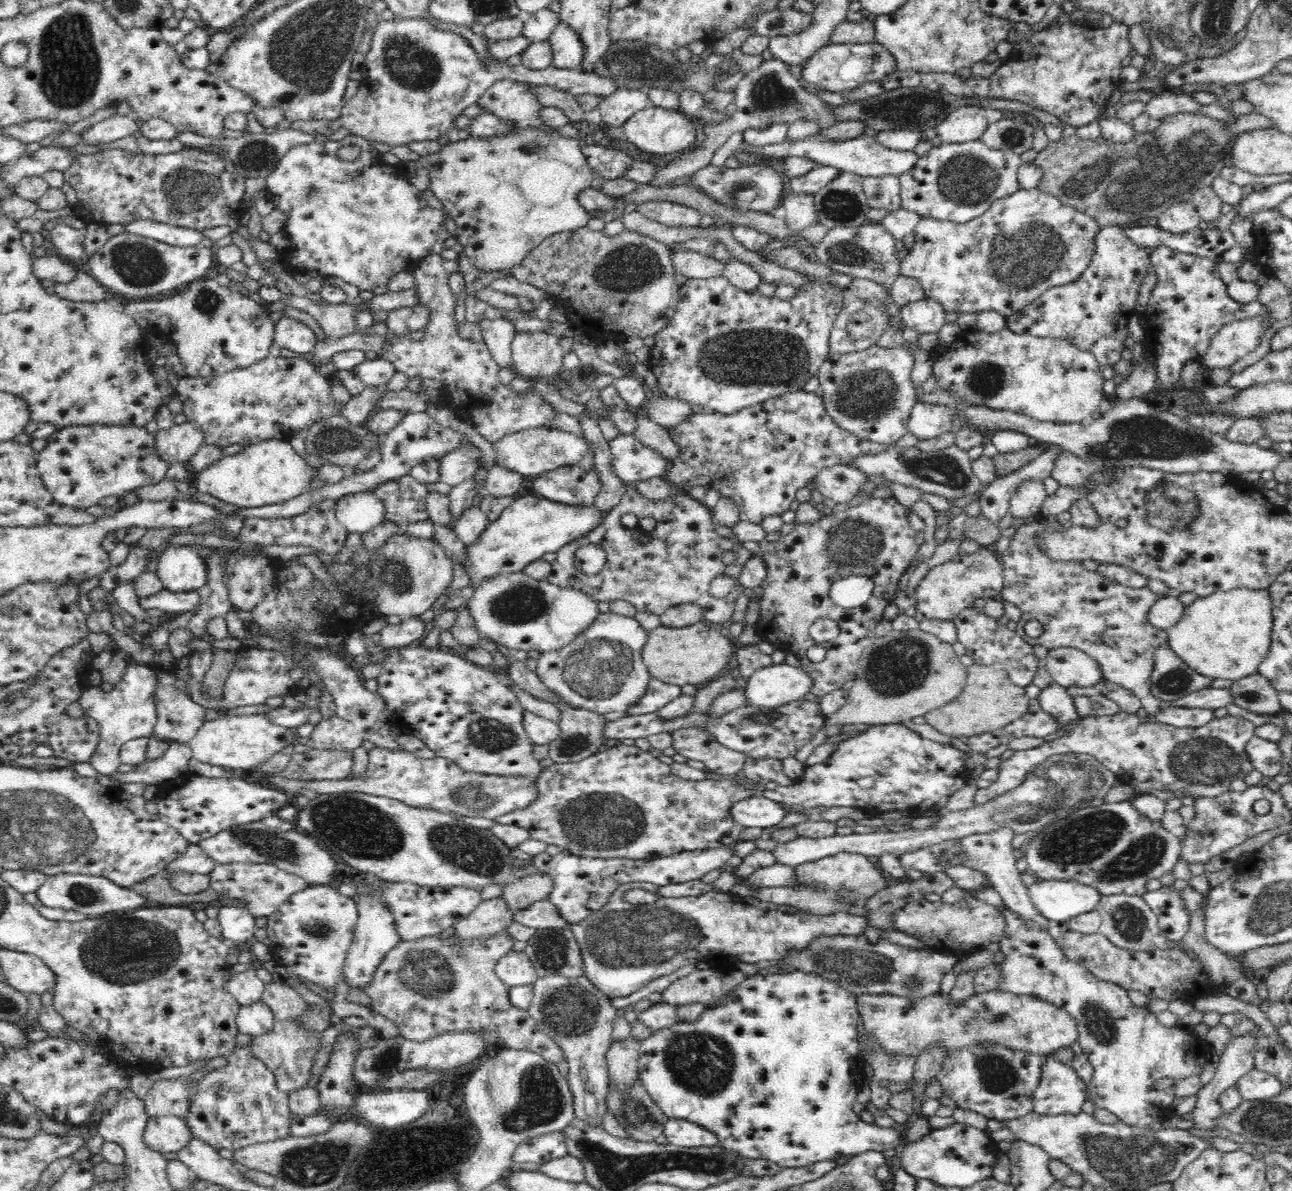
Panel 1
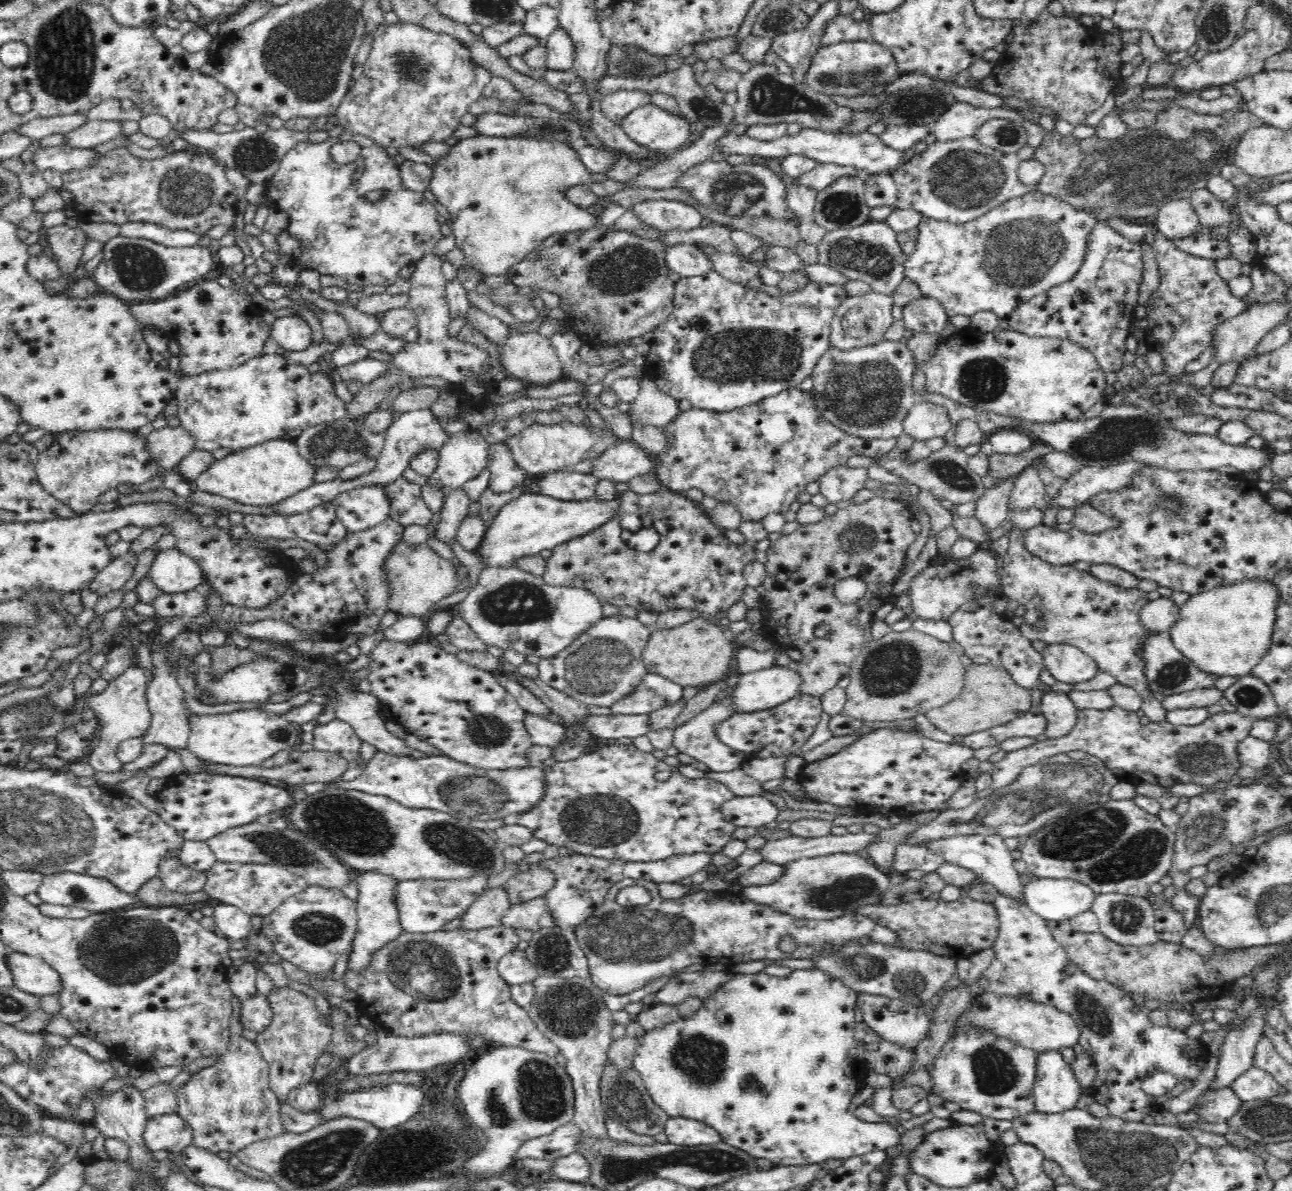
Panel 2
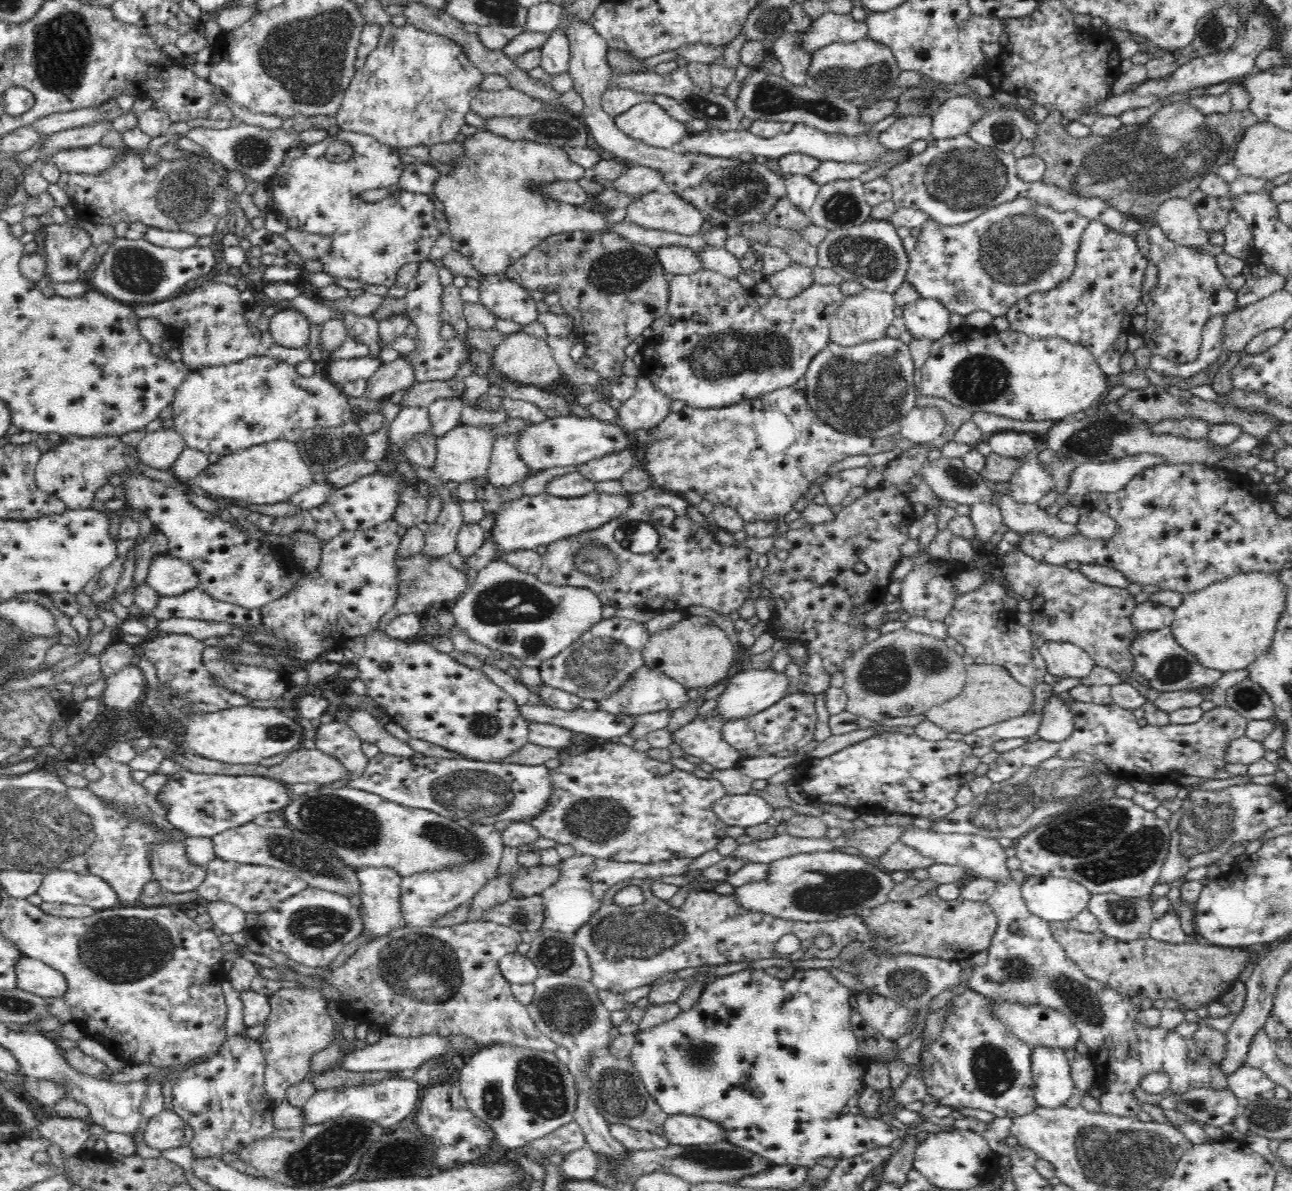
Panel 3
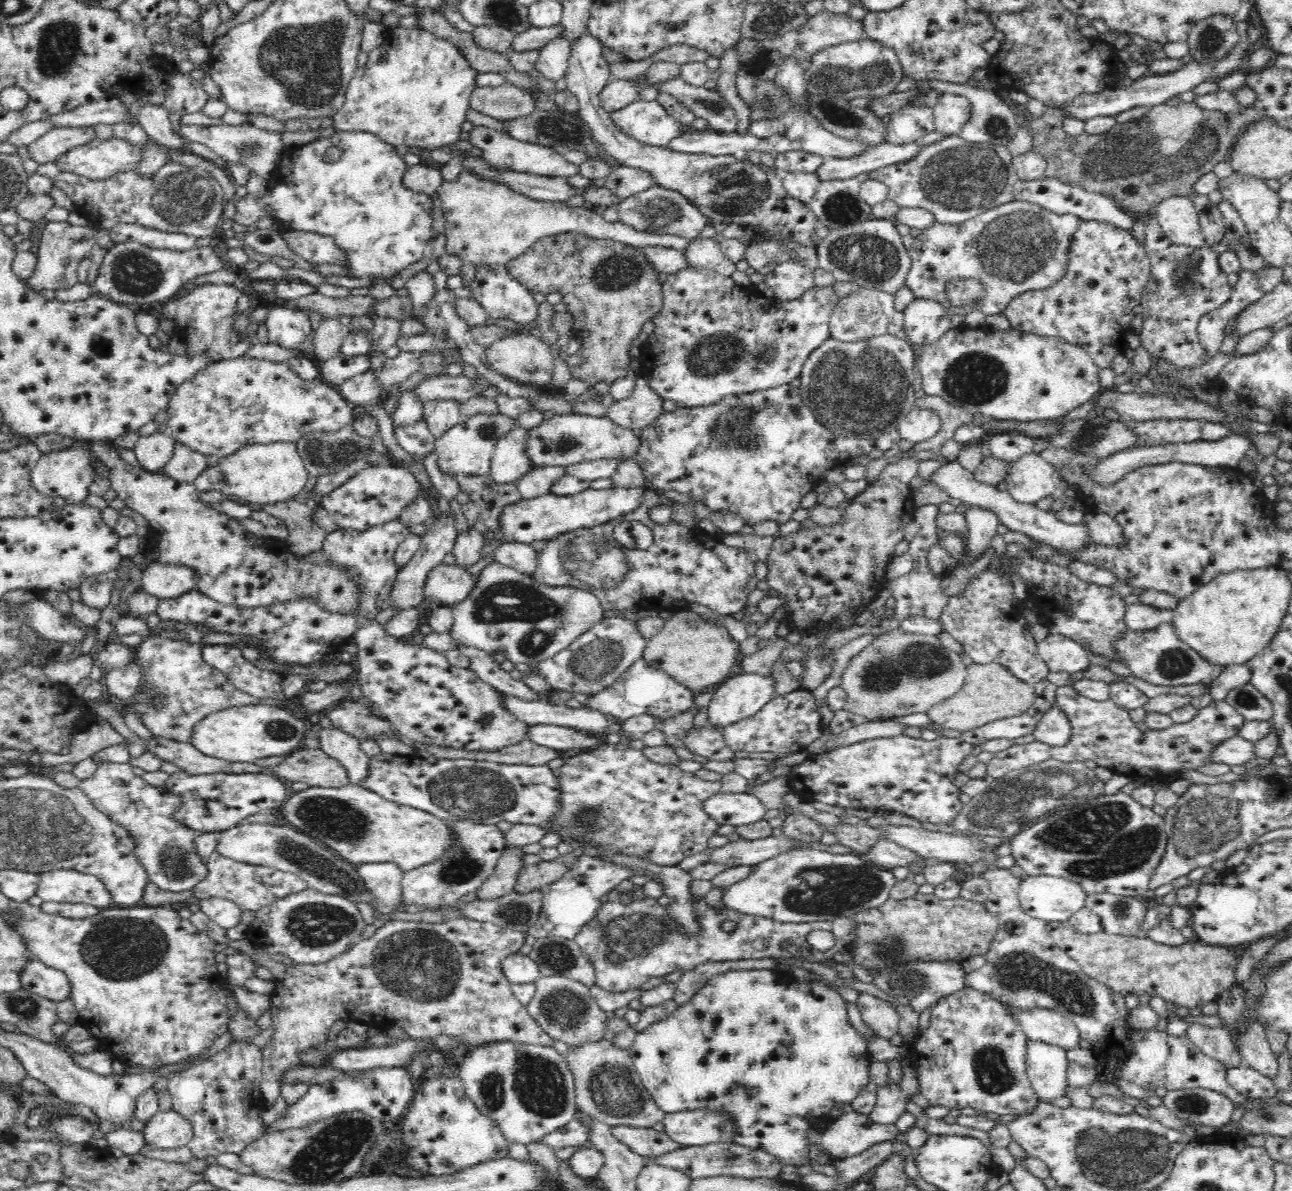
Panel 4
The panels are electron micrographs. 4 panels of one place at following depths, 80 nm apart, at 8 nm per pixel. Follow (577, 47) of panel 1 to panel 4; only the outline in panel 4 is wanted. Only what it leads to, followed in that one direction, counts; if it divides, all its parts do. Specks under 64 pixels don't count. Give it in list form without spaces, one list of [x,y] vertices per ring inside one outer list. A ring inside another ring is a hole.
[[[563,37],[555,39],[546,47],[539,50],[539,57],[534,63],[536,72],[546,78],[557,82],[561,78],[565,78],[571,57],[572,47]]]

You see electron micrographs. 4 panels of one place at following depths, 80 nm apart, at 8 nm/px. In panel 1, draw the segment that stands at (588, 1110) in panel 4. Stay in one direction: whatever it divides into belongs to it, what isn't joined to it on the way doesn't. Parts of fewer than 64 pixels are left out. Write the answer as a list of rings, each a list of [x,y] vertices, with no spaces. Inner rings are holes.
[[[640,1077],[635,1078],[627,1089],[618,1089],[616,1085],[608,1083],[606,1095],[607,1110],[610,1111],[618,1122],[625,1128],[627,1136],[636,1139],[637,1141],[654,1141],[658,1136],[663,1134],[665,1122],[669,1119],[664,1114],[654,1099],[649,1095],[647,1088],[641,1082]]]

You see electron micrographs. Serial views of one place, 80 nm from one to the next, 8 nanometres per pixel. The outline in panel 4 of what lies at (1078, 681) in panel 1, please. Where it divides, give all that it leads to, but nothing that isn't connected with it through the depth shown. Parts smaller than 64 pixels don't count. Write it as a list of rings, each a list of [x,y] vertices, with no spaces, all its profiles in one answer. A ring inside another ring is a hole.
[[[1048,633],[1037,643],[1039,655],[1047,662],[1049,672],[1066,671],[1070,674],[1086,671],[1091,664],[1082,643],[1060,633]]]

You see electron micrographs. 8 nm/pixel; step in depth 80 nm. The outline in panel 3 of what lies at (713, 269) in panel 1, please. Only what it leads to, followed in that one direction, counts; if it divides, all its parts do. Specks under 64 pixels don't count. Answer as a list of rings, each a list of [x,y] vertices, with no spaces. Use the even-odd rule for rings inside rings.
[[[661,247],[656,249],[655,255],[666,274],[692,274],[702,269],[698,253],[684,247]]]

